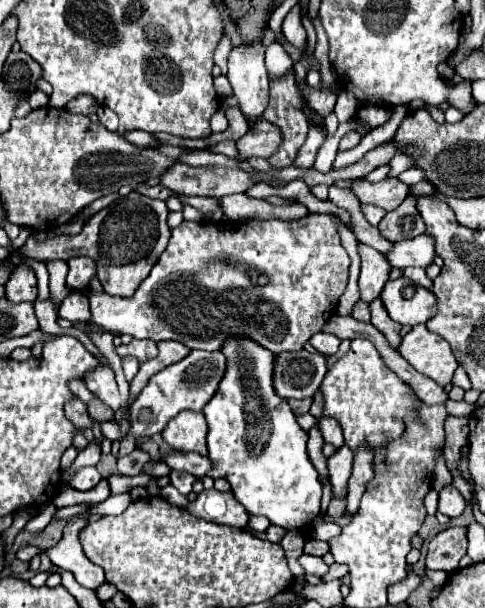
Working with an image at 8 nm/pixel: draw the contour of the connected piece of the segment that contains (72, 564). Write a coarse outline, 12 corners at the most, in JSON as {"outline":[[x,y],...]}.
{"outline":[[88,509],[66,523],[62,539],[46,549],[52,565],[80,585],[98,589],[104,571],[84,555],[78,533]]}

